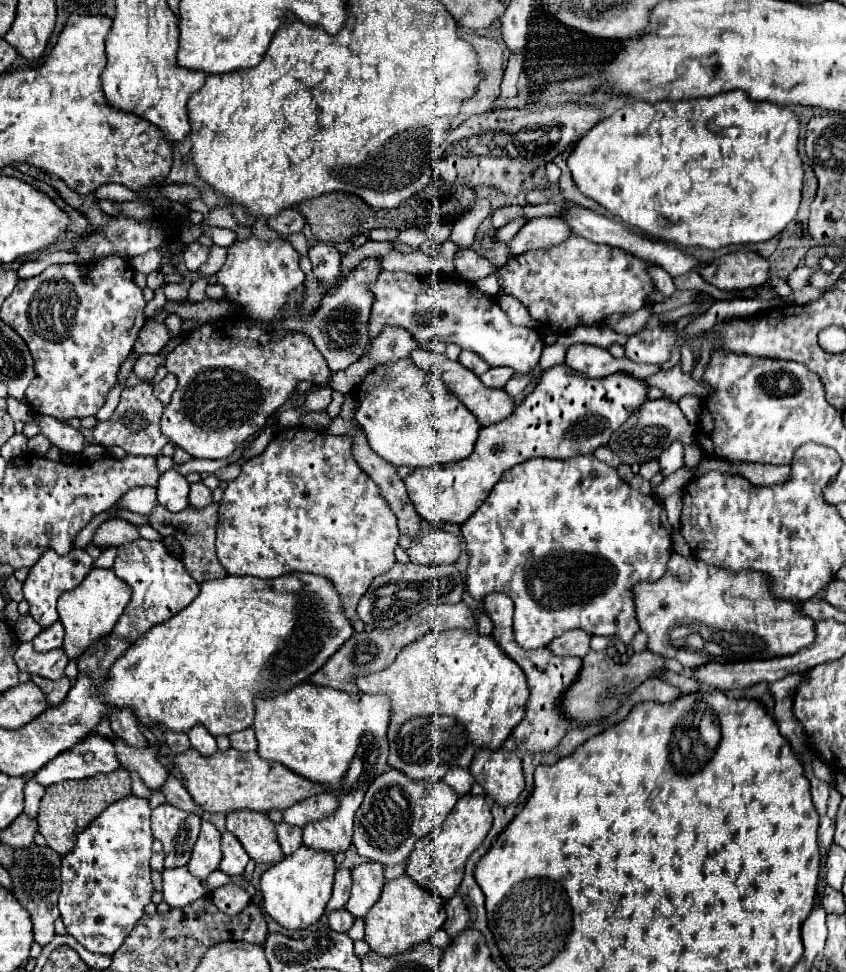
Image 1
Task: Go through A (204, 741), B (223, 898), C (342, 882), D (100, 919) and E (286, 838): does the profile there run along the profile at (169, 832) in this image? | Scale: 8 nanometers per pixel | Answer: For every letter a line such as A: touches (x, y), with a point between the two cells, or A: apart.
A: apart
B: apart
C: apart
D: touches (150, 825)
E: apart

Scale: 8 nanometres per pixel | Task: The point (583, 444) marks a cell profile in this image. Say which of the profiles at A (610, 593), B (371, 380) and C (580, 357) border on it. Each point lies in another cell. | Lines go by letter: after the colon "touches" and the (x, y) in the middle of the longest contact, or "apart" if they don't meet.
A: touches (514, 466)
B: touches (452, 462)
C: touches (612, 374)

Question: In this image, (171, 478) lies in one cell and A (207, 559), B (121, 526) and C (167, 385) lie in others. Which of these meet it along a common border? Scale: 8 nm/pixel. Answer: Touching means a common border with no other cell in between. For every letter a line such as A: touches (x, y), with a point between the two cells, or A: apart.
A: touches (171, 511)
B: apart
C: apart

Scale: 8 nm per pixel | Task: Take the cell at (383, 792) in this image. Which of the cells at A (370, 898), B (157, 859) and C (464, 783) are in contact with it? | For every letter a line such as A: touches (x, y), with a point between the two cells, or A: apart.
A: touches (377, 861)
B: apart
C: touches (450, 787)

